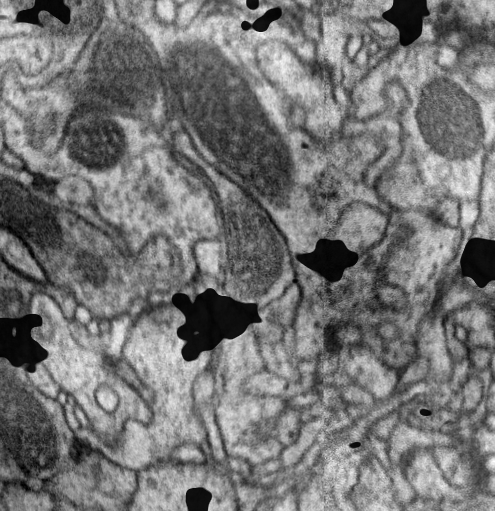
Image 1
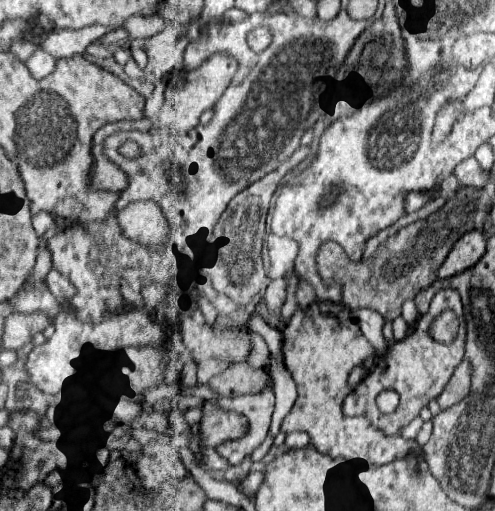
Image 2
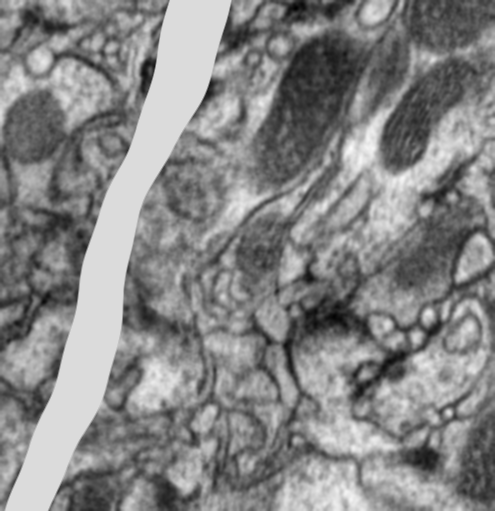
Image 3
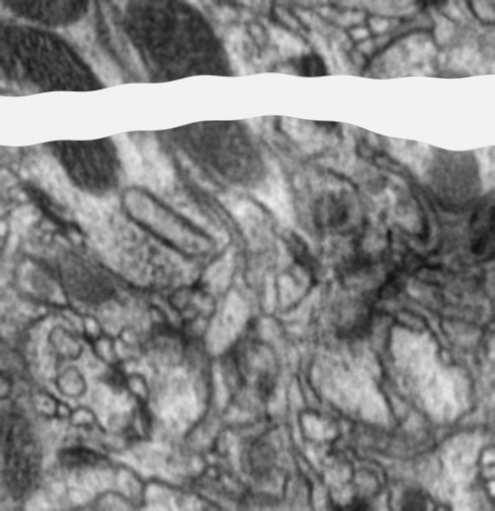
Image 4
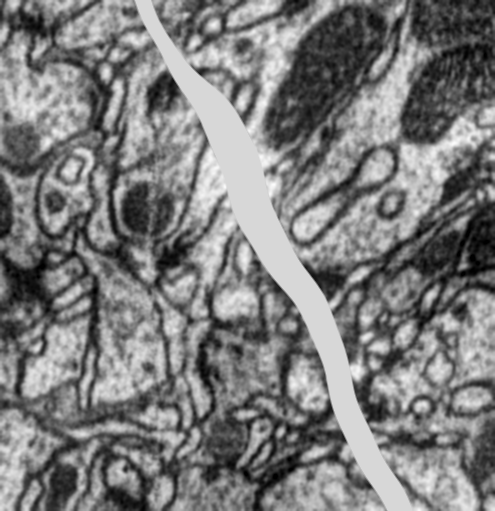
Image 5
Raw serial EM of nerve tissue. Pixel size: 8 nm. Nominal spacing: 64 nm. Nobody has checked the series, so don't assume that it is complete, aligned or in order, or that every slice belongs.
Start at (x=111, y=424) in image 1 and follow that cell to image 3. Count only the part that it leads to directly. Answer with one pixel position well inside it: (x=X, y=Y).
(x=413, y=384)

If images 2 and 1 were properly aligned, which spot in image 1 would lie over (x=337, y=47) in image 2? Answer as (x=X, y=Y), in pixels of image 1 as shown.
(x=159, y=50)

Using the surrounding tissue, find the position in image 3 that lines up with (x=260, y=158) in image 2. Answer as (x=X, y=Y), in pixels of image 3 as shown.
(x=290, y=170)

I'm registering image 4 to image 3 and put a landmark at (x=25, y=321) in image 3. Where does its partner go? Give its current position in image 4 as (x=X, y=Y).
(x=445, y=345)

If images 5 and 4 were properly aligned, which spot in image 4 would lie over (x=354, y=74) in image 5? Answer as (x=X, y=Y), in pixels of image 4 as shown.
(x=153, y=58)

